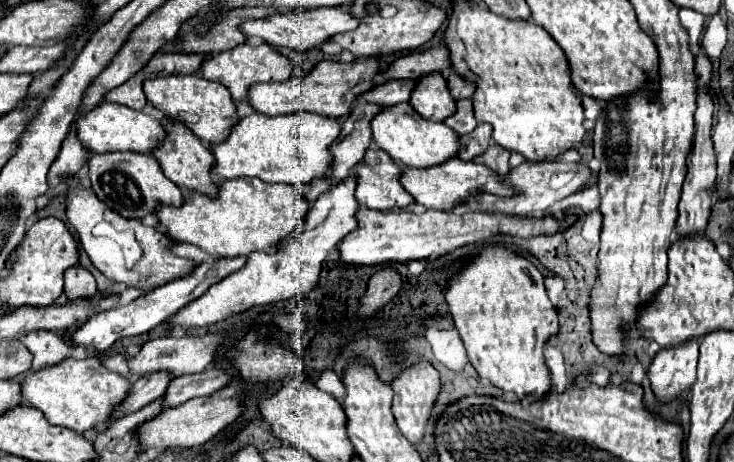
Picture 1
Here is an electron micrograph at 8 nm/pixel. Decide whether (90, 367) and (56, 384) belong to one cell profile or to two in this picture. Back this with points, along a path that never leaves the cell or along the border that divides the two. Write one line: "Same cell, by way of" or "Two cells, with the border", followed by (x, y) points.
Same cell, by way of (75, 382)

